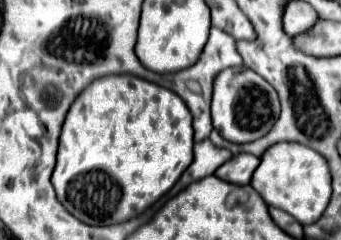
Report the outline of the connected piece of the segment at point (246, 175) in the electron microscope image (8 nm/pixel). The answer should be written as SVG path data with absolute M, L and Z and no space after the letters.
M239 154L239 156L233 156L229 162L225 162L223 166L219 166L215 176L225 180L225 182L243 186L243 184L251 182L251 176L257 170L259 162L261 160L253 154Z

